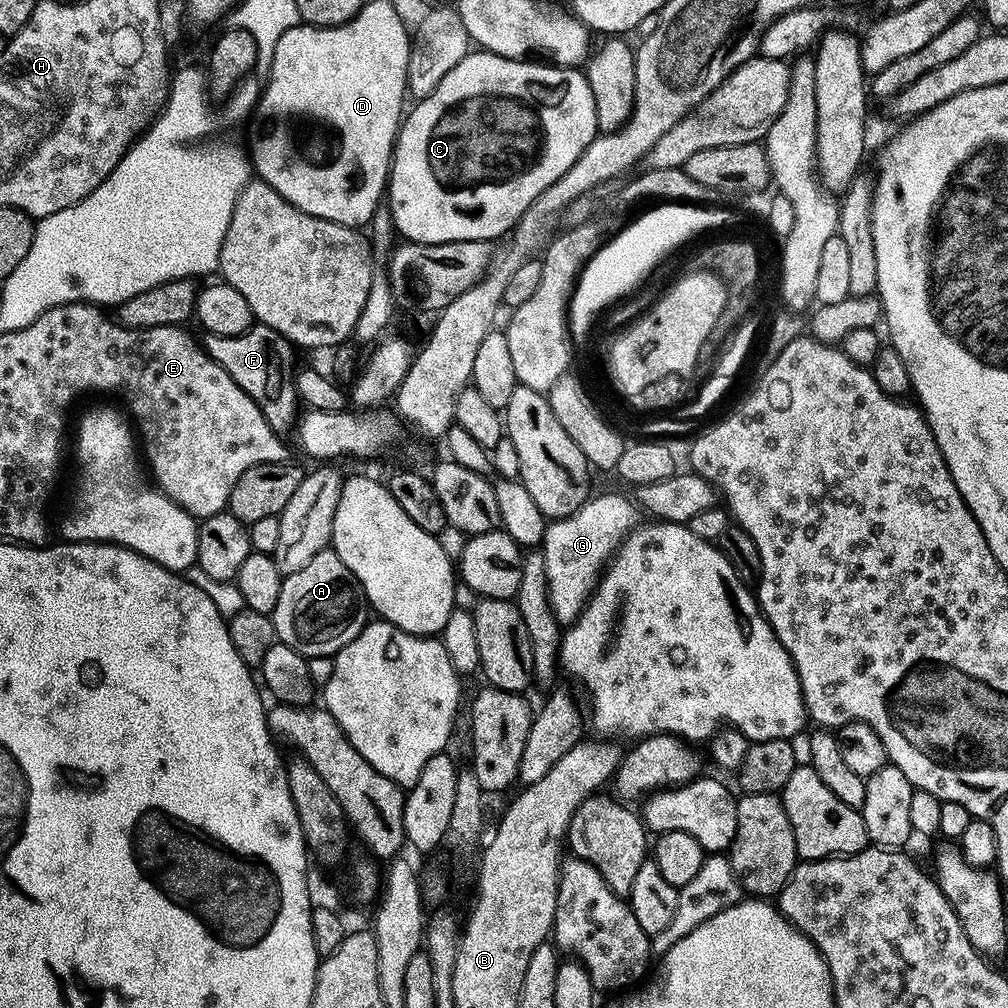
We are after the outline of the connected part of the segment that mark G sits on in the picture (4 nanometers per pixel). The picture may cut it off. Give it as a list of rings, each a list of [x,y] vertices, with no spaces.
[[[614,492],[606,496],[593,495],[585,500],[584,505],[573,516],[553,519],[544,529],[542,551],[546,558],[546,582],[548,583],[548,601],[556,619],[567,626],[580,615],[588,597],[592,595],[606,565],[611,561],[615,551],[620,547],[625,536],[637,527],[638,508],[631,499],[618,496]]]

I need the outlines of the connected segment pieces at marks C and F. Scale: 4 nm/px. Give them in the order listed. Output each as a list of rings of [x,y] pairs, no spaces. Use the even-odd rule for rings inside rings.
[[[483,50],[469,51],[468,56],[462,58],[462,62],[458,62],[458,66],[454,66],[454,70],[450,70],[450,74],[446,74],[446,78],[442,78],[442,82],[438,82],[434,94],[430,94],[424,100],[415,101],[411,108],[403,117],[396,138],[396,146],[392,153],[392,167],[386,189],[386,205],[392,211],[395,231],[405,241],[418,244],[441,244],[455,240],[496,242],[499,241],[499,236],[507,237],[522,218],[524,211],[538,198],[538,194],[542,194],[544,190],[554,186],[554,182],[558,182],[558,178],[562,178],[562,174],[566,174],[566,170],[570,170],[570,166],[574,166],[574,162],[578,162],[578,158],[584,153],[586,146],[590,146],[590,142],[598,135],[594,90],[590,90],[588,77],[579,67],[553,66],[551,63],[537,62],[532,58],[511,60]]]
[[[256,322],[237,336],[205,335],[202,347],[222,370],[226,370],[226,374],[230,374],[230,378],[234,378],[234,382],[238,382],[238,386],[242,386],[242,390],[246,390],[246,394],[250,394],[250,398],[254,398],[258,410],[262,410],[266,422],[270,422],[275,432],[287,433],[287,428],[291,429],[297,423],[298,395],[292,368],[294,345],[285,336]]]

